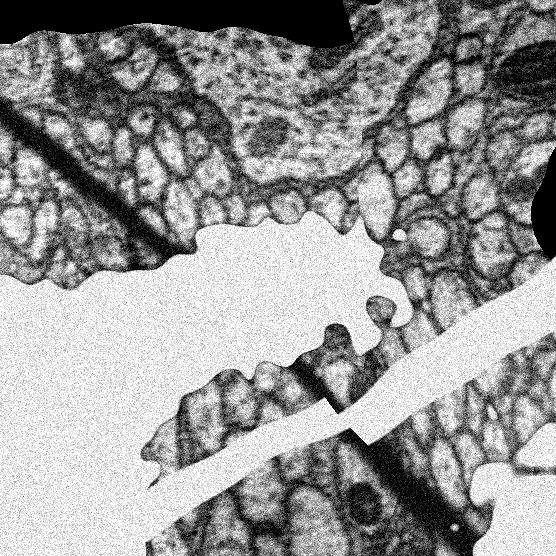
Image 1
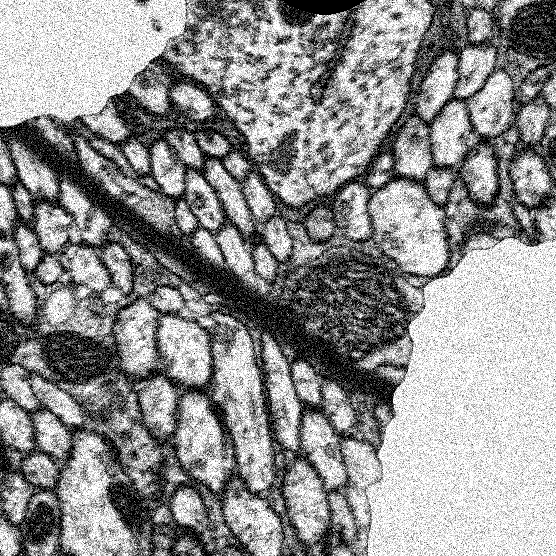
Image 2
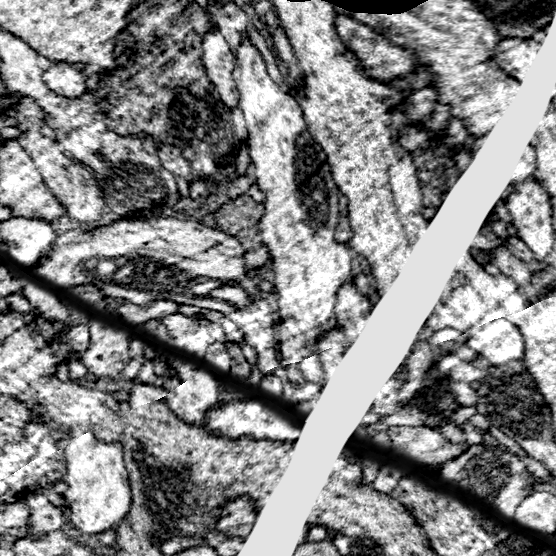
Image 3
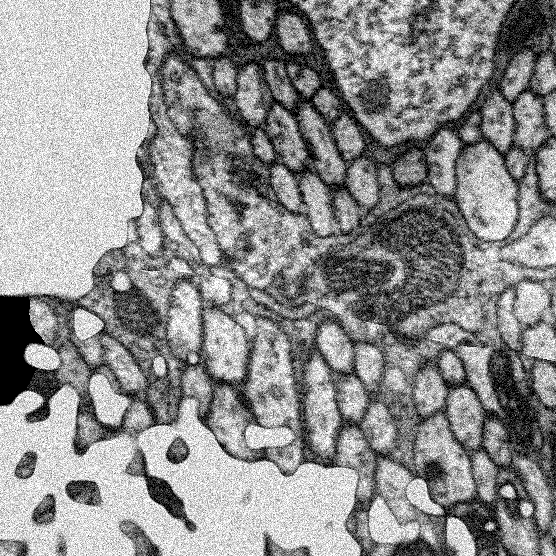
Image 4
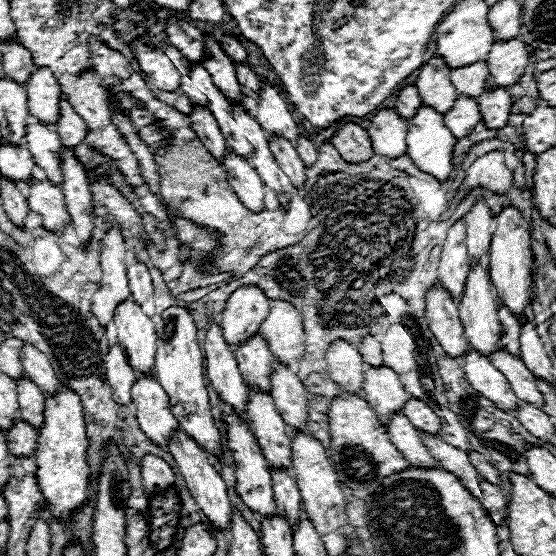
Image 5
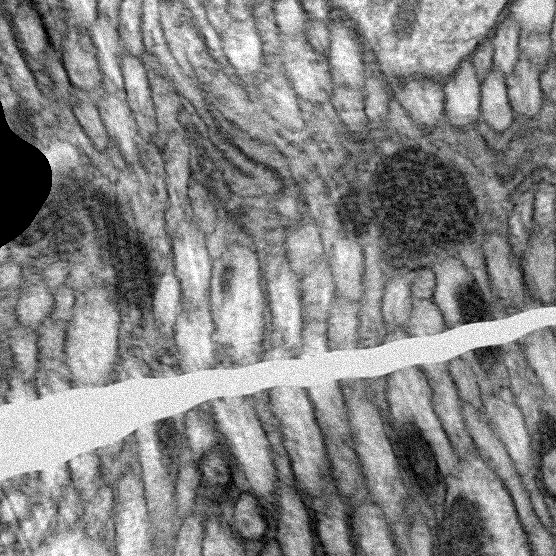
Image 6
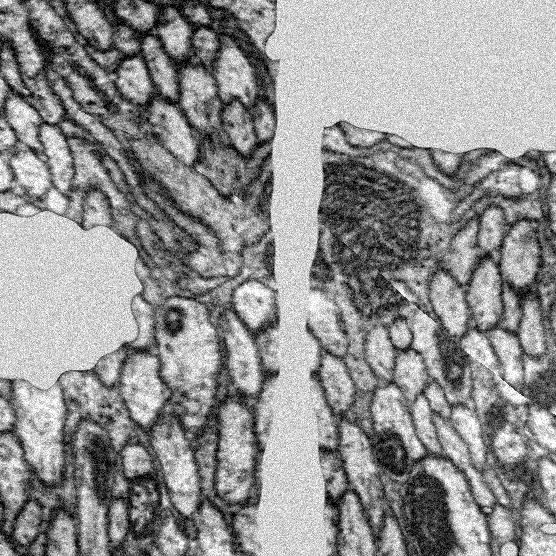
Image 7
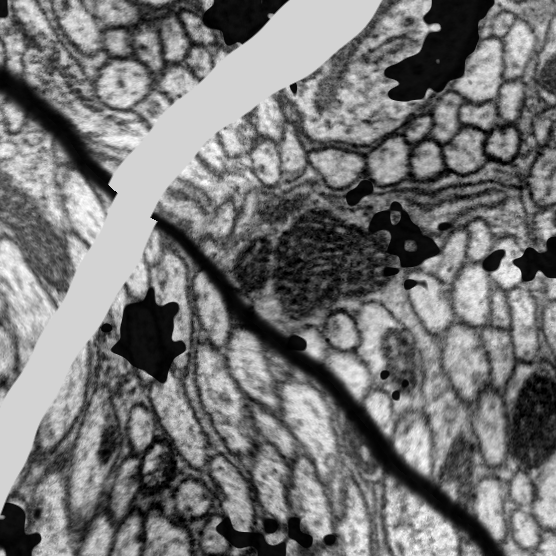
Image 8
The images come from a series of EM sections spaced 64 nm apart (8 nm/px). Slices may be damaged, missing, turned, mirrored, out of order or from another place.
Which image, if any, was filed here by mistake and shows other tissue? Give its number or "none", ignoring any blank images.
3

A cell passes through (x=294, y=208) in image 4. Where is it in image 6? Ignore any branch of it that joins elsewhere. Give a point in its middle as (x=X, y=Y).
(x=283, y=102)

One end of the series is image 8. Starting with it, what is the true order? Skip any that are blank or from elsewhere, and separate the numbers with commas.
8, 6, 7, 5, 1, 2, 4

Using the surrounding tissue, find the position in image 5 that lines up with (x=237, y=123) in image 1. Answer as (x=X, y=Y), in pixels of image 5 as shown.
(x=281, y=70)

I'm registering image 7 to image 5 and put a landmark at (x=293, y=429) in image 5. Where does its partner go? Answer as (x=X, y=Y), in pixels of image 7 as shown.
(x=343, y=427)

